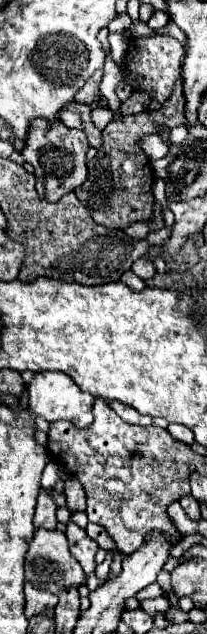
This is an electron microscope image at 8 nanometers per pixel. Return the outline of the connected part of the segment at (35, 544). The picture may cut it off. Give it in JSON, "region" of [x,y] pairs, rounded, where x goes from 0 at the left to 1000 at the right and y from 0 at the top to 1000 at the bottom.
{"region":[[[174,833],[164,845],[135,852],[135,871],[126,871],[126,890],[116,890],[116,905],[126,915],[145,915],[174,927],[232,931],[251,937],[280,937],[309,924],[338,921],[406,921],[415,909],[377,886],[348,880],[329,871],[329,852],[309,839],[290,836],[222,836],[222,833]]]}

